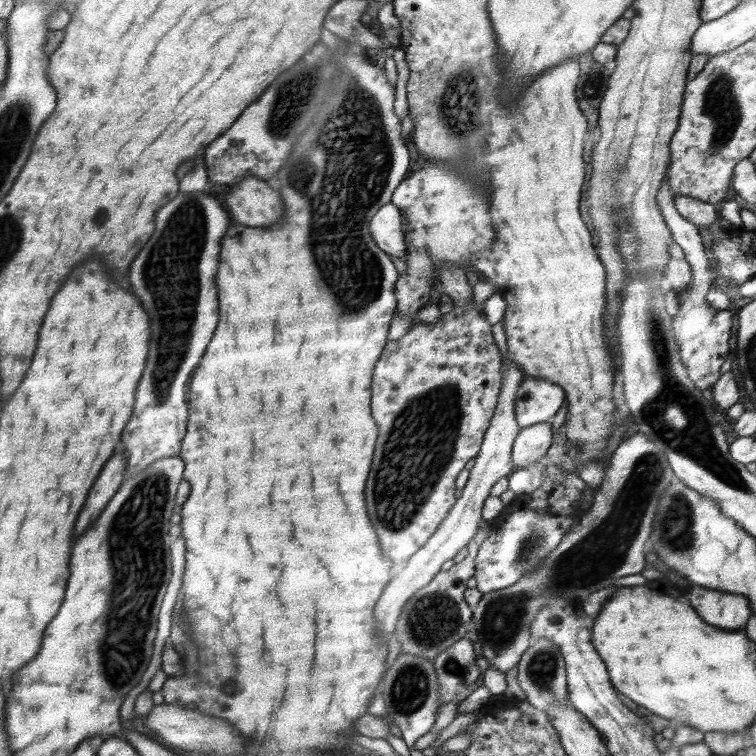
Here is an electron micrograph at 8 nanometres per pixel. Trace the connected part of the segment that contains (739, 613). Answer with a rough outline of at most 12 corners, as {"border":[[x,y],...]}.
{"border":[[692,584],[688,600],[704,621],[745,629],[742,594]]}

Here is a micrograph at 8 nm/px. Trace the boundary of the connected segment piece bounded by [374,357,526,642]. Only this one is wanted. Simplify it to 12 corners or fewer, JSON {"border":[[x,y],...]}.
{"border":[[507,357],[498,402],[467,483],[424,546],[395,572],[374,608],[390,640],[402,608],[455,558],[508,476],[520,432]]}

